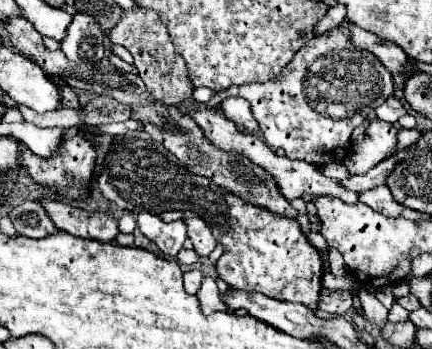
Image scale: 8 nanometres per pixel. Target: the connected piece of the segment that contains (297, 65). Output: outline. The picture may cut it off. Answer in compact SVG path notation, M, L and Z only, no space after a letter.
M343 20L335 30L315 36L309 44L305 44L295 54L293 62L277 78L261 82L261 84L255 82L255 84L231 86L201 106L217 106L225 96L241 96L251 104L255 120L259 120L261 134L273 150L283 148L287 158L305 160L315 166L323 166L329 162L343 162L343 158L351 150L351 132L357 126L361 126L365 120L369 120L375 112L375 106L383 104L395 88L393 76L385 70L379 58L375 58L375 54L363 48L357 48L351 42L349 24L351 24L349 20Z

